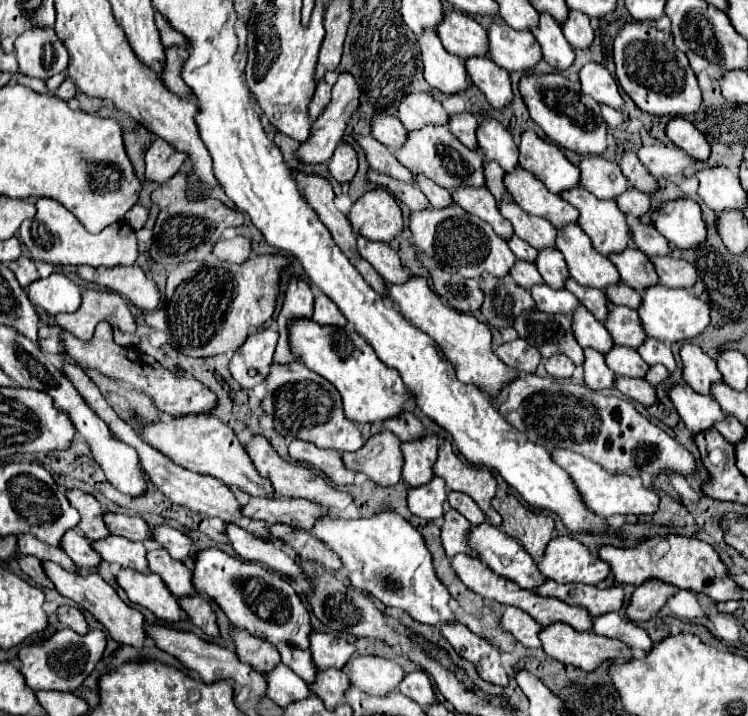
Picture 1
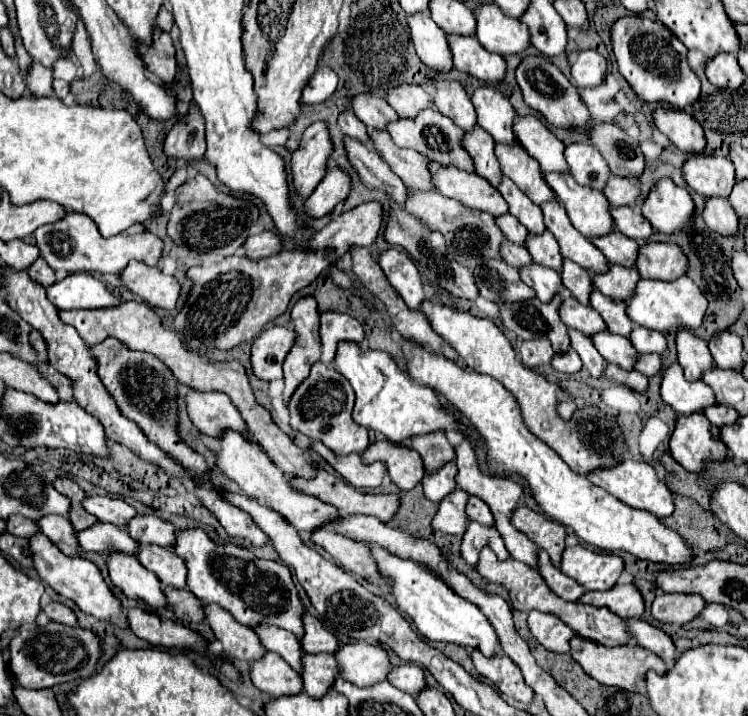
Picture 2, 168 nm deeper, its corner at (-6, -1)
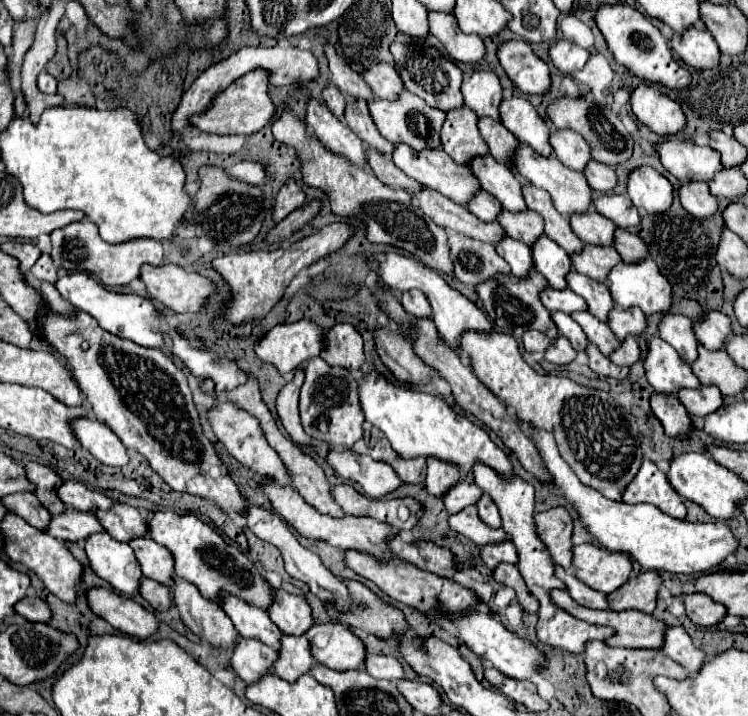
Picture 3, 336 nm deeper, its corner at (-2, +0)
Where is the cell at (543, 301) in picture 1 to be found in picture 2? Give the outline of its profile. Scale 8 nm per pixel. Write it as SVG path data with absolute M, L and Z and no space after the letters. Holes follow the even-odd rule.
M532 262L532 266L524 266L520 270L520 278L522 278L524 284L534 288L536 296L542 302L548 302L554 294L564 290L564 286L560 282L560 274L550 270L550 268L546 268L546 266L540 266L536 262Z

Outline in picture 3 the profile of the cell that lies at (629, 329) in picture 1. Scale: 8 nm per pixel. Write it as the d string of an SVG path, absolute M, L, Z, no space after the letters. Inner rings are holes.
M572 271L572 273L568 273L568 287L586 299L588 311L592 315L596 315L600 321L608 323L608 315L614 309L614 301L604 283L592 281L590 277L584 277L584 275Z

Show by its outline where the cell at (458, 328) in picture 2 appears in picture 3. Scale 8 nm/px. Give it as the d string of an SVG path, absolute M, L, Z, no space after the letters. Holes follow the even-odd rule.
M464 331L460 353L468 359L472 373L500 397L518 417L528 417L538 429L550 431L556 439L560 457L572 467L578 479L600 491L608 499L620 499L624 485L632 481L642 461L636 421L610 393L590 389L568 377L536 373L520 355L518 343L506 333Z

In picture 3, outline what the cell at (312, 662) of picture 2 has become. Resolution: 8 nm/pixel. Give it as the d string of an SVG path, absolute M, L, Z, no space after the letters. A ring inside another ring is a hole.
M282 635L282 649L278 653L274 673L284 681L298 681L298 677L312 673L316 659L310 651L310 641L306 637Z

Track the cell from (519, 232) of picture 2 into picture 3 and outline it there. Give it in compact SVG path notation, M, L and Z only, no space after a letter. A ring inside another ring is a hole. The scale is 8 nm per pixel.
M480 191L474 201L468 203L468 209L482 221L498 221L498 215L502 213L502 205L496 201L496 197L484 191Z

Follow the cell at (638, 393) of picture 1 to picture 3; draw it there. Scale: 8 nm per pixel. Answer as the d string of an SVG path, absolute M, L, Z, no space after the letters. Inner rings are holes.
M588 345L586 349L586 355L588 355L588 365L590 369L598 375L598 377L612 377L612 379L626 379L630 375L630 369L628 367L618 367L614 365L608 357L604 357L596 345Z

